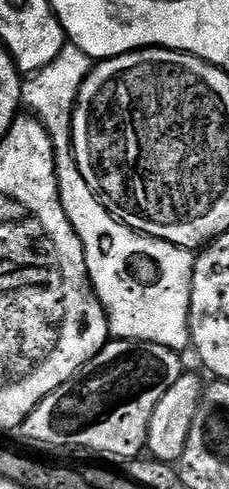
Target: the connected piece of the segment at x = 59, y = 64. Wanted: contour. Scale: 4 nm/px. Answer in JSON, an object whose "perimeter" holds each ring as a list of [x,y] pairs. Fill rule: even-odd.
{"perimeter":[[[71,43],[65,44],[62,51],[58,51],[50,63],[46,63],[46,67],[42,67],[37,73],[25,76],[20,86],[20,96],[23,104],[28,105],[31,112],[34,114],[37,121],[42,123],[42,127],[52,137],[53,145],[59,147],[56,150],[56,178],[58,179],[58,191],[60,192],[60,202],[66,211],[66,215],[70,219],[70,223],[74,227],[74,231],[78,235],[78,239],[82,239],[82,247],[86,255],[86,267],[88,268],[88,277],[92,280],[92,287],[96,290],[96,297],[104,304],[105,310],[108,314],[108,328],[113,338],[122,341],[145,341],[146,343],[162,343],[162,347],[170,347],[177,351],[187,350],[190,345],[190,331],[188,330],[188,312],[190,311],[190,295],[192,294],[192,262],[194,260],[194,253],[191,249],[183,249],[177,245],[171,245],[165,241],[159,241],[157,237],[146,237],[143,233],[138,233],[136,230],[126,227],[118,219],[114,219],[114,215],[110,215],[110,211],[106,211],[106,207],[102,207],[102,203],[94,195],[94,191],[90,191],[90,187],[86,183],[86,179],[82,179],[82,171],[78,171],[76,166],[76,156],[72,150],[72,116],[74,115],[74,107],[76,100],[80,94],[82,83],[92,73],[92,66],[94,62],[91,57],[86,55],[86,51],[82,51],[78,46]]]}

